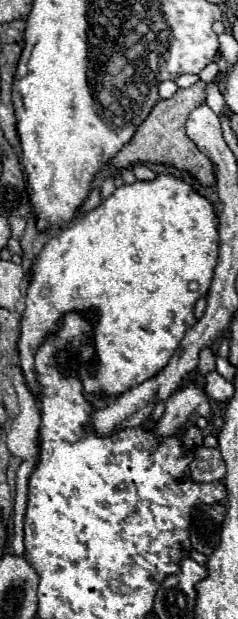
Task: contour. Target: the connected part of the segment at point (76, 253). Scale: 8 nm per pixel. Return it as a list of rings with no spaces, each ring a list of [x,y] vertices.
[[[158,174],[148,182],[136,180],[134,184],[122,184],[98,208],[86,212],[58,236],[50,238],[32,262],[32,280],[28,284],[26,310],[20,324],[18,358],[30,392],[38,394],[34,370],[36,350],[42,340],[58,328],[62,316],[70,310],[92,310],[98,320],[94,324],[96,362],[76,368],[76,374],[88,394],[104,392],[108,396],[118,396],[158,374],[180,346],[186,330],[196,324],[194,304],[200,296],[206,296],[210,288],[218,248],[218,214],[214,204],[200,196],[190,182],[172,174]]]

